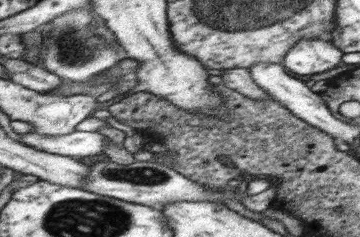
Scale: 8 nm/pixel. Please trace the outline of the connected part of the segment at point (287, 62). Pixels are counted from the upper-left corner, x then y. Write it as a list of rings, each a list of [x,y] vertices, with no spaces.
[[[302,38],[284,56],[282,64],[303,79],[328,72],[342,62],[344,52],[336,50],[329,38]]]

